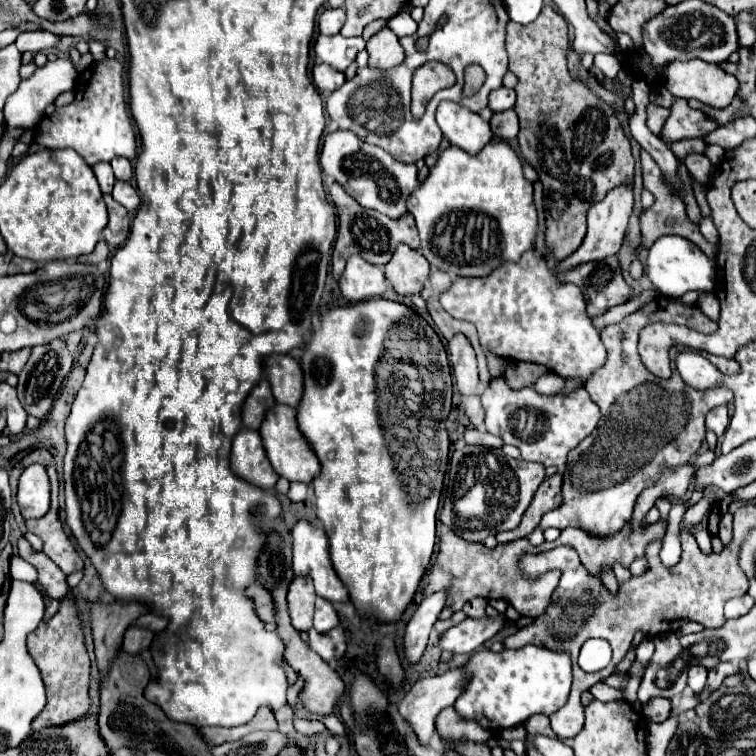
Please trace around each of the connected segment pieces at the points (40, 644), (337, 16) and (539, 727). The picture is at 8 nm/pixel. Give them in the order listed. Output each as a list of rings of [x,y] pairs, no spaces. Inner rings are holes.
[[[69,591],[63,599],[59,599],[59,611],[51,619],[41,621],[39,627],[27,635],[27,649],[41,671],[45,691],[47,691],[47,705],[33,719],[31,723],[33,731],[41,731],[43,727],[49,727],[49,725],[61,725],[61,723],[73,721],[79,715],[87,715],[89,713],[89,695],[87,695],[89,653],[85,647],[83,623],[81,623],[81,615],[79,615],[73,591]]]
[[[325,9],[319,17],[319,33],[321,35],[337,35],[345,23],[345,11],[339,9]]]
[[[533,715],[523,725],[527,729],[527,735],[553,735],[547,715]]]

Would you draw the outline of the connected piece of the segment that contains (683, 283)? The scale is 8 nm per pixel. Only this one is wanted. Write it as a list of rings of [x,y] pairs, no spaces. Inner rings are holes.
[[[659,237],[649,249],[647,275],[663,295],[683,295],[687,291],[713,291],[715,261],[709,259],[695,243],[683,237]]]

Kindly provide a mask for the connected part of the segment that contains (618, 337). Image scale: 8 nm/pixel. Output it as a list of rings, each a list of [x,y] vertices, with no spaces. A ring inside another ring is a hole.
[[[657,297],[621,323],[607,325],[601,331],[607,361],[585,383],[587,393],[601,409],[601,421],[581,445],[569,451],[561,487],[563,503],[543,515],[541,529],[579,527],[599,539],[613,537],[631,517],[639,493],[657,483],[665,467],[681,467],[699,451],[705,439],[707,411],[733,401],[733,393],[727,387],[709,391],[687,387],[677,369],[673,369],[669,379],[659,379],[647,371],[637,353],[637,343],[641,329],[657,321],[685,325],[699,333],[713,333],[717,329],[717,323],[705,317],[697,305],[681,305],[667,297]]]

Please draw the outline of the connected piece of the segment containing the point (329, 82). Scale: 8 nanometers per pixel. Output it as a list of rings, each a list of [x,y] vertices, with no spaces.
[[[323,63],[315,65],[311,75],[313,75],[313,83],[319,91],[335,91],[335,89],[341,87],[341,83],[345,83],[343,73],[335,71],[335,69],[331,69],[329,65],[323,65]]]

